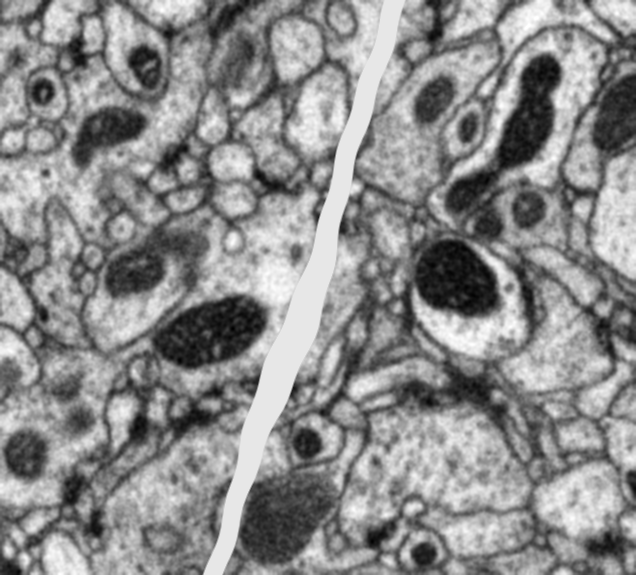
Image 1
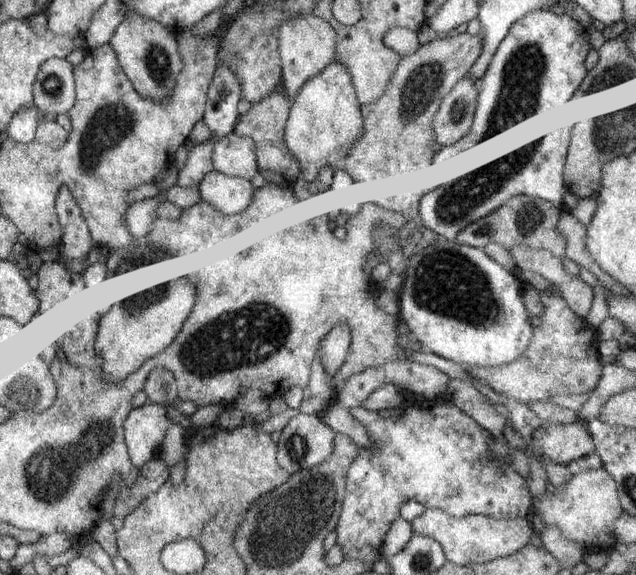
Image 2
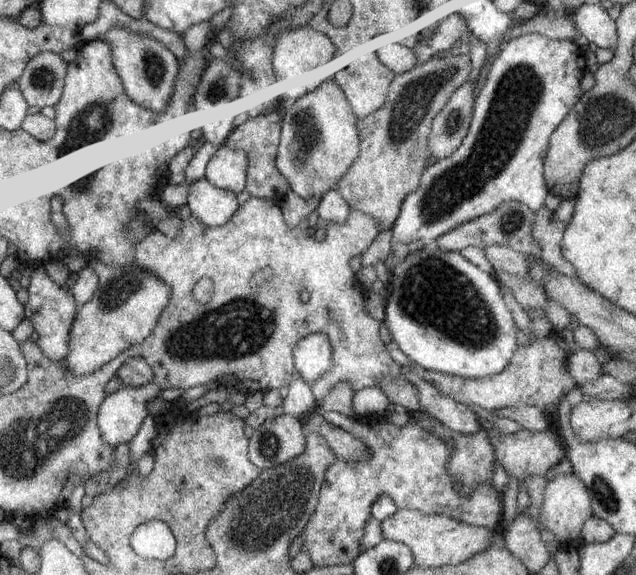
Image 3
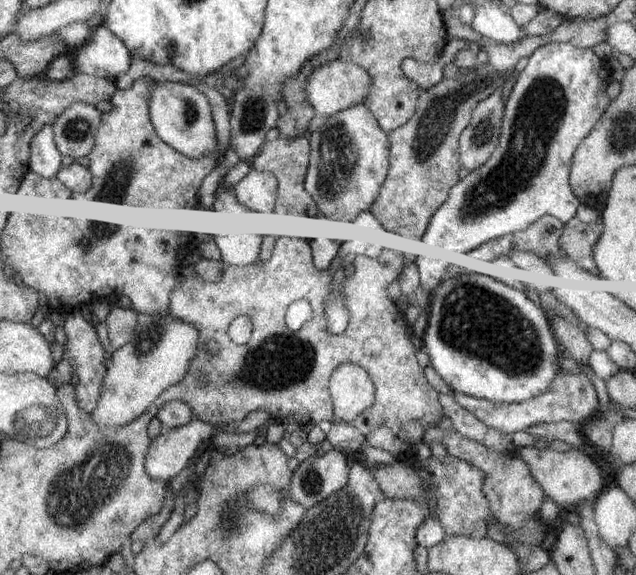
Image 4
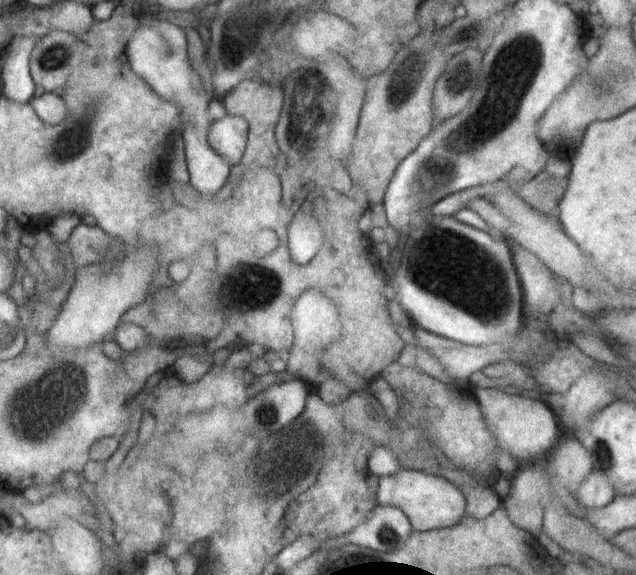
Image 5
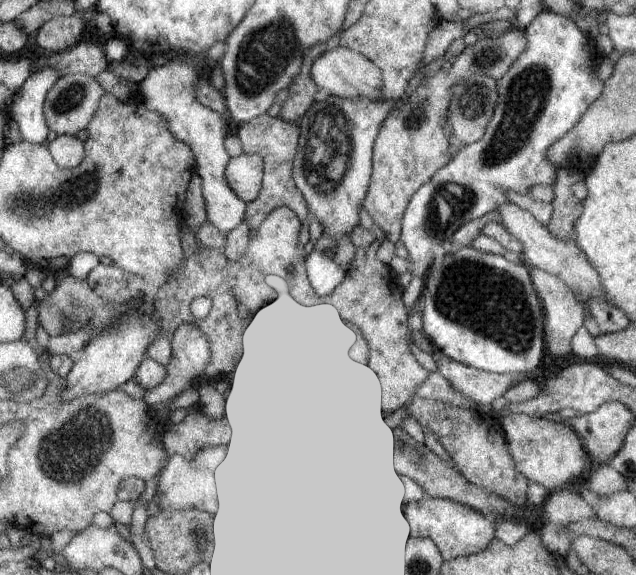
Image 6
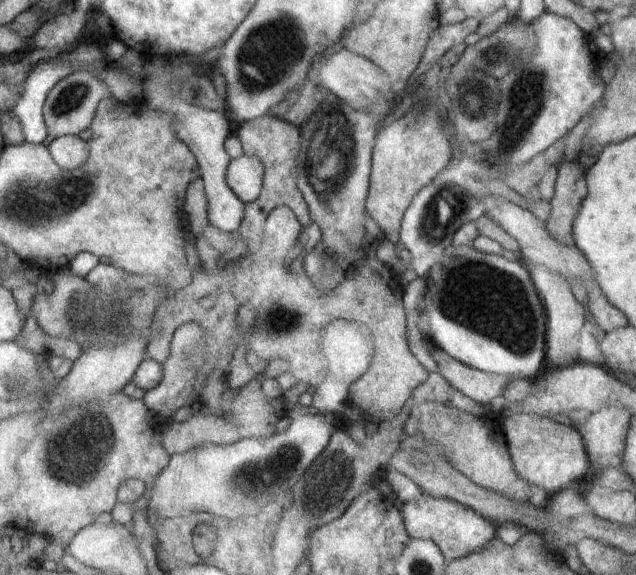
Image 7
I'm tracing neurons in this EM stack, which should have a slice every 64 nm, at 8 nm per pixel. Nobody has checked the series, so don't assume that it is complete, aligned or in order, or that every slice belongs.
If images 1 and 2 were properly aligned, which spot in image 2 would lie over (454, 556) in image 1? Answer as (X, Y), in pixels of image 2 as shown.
(453, 561)

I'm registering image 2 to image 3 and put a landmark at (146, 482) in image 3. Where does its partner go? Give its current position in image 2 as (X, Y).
(178, 499)

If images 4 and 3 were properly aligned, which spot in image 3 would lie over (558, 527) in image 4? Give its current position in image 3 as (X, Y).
(511, 508)

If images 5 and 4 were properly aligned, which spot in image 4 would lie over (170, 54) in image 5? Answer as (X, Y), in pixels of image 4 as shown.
(195, 119)

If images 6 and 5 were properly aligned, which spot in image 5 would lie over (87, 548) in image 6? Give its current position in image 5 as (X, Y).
(58, 507)

